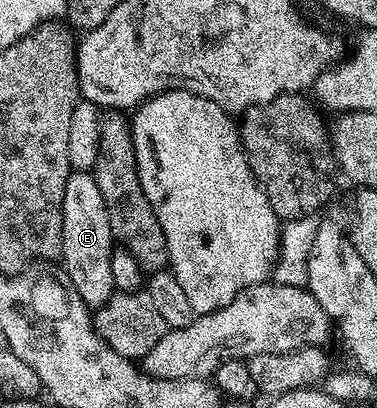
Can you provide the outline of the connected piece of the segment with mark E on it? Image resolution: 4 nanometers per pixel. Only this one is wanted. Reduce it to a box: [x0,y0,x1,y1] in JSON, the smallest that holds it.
[59,171,115,310]

